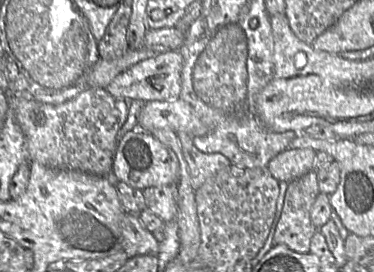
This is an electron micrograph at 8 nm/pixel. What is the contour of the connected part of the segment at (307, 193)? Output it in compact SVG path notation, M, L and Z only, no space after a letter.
M314 170L288 183L282 211L273 232L274 245L285 245L301 254L309 253L311 239L318 230L311 221L310 212L319 194L317 172Z

